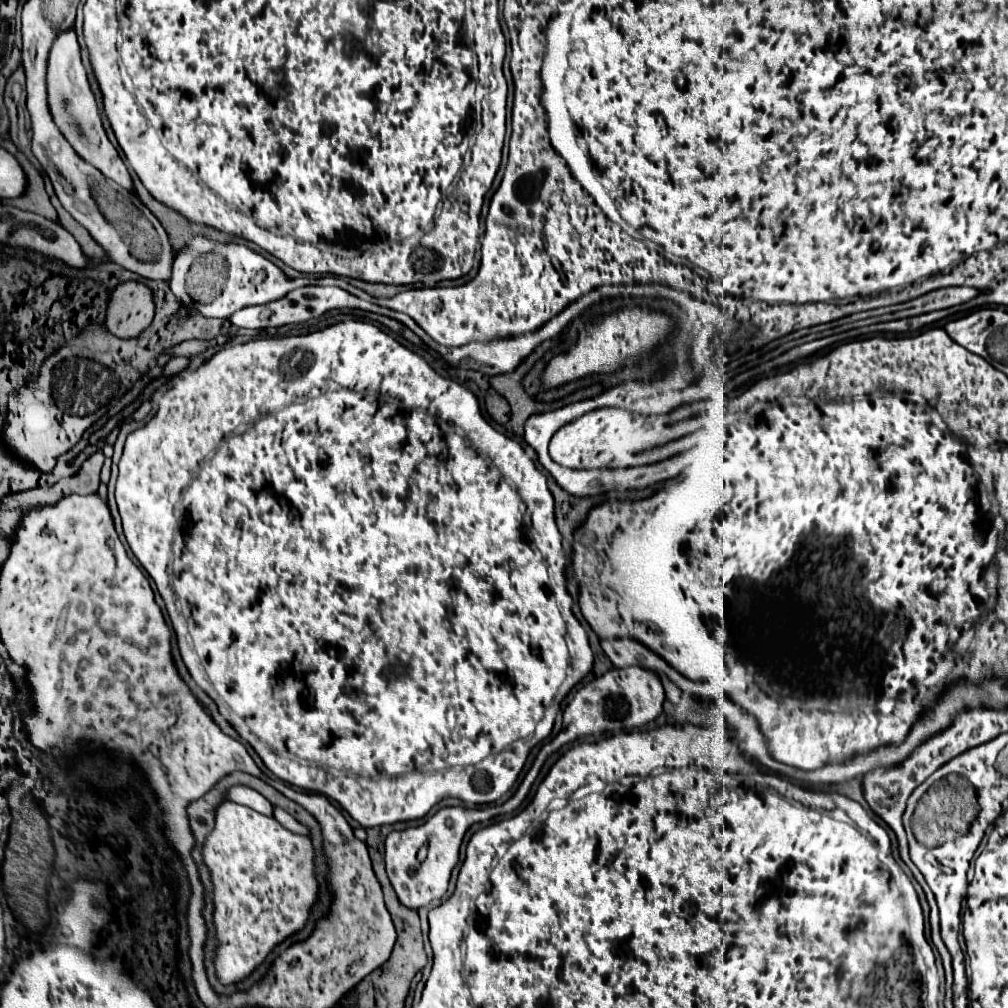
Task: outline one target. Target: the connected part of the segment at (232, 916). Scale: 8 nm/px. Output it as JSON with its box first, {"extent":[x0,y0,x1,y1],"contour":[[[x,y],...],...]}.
{"extent":[202,802,320,986],"contour":[[[220,802],[216,808],[216,824],[202,844],[202,862],[210,872],[214,886],[214,914],[212,924],[216,930],[216,976],[224,986],[238,984],[248,978],[258,964],[288,936],[300,932],[306,926],[312,906],[318,902],[320,886],[314,876],[314,846],[308,836],[286,830],[276,818],[258,814],[256,810],[236,804]]]}

